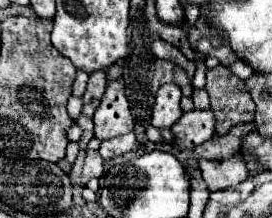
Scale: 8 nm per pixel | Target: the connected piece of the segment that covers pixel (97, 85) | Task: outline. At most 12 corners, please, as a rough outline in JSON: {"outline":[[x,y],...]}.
{"outline":[[93,72],[83,94],[83,112],[93,116],[107,88],[107,76]]}

